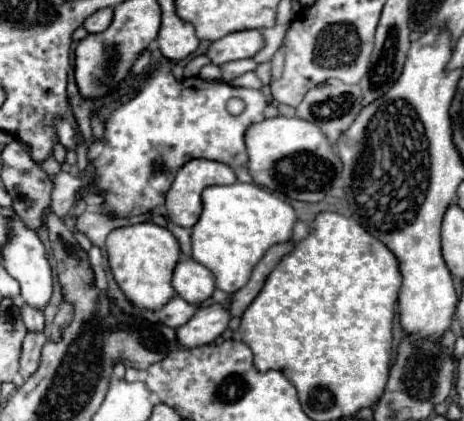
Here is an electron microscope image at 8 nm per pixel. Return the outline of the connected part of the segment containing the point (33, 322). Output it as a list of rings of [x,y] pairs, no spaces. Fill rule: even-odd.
[[[22,304],[20,312],[22,312],[24,324],[26,324],[28,330],[42,330],[44,328],[44,314],[42,314],[42,310],[32,308],[28,304]]]

